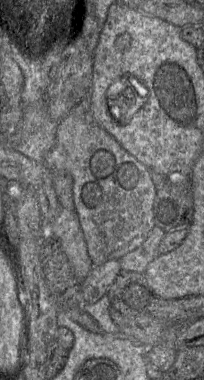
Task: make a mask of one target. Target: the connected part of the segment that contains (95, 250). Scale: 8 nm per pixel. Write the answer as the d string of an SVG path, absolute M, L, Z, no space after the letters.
M89 94L58 122L55 144L46 154L43 163L51 171L66 170L73 178L75 212L93 266L100 266L109 260L119 260L147 239L155 226L153 205L157 189L151 172L95 122Z

